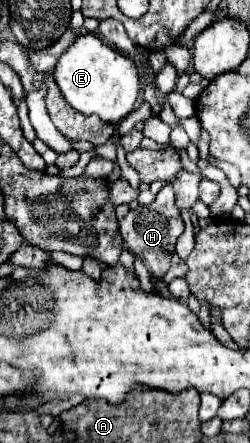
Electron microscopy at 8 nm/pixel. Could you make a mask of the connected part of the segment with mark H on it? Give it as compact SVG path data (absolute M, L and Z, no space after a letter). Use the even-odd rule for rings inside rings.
M164 184L158 192L156 200L148 206L138 206L132 210L132 222L126 222L126 216L118 222L120 224L120 236L124 240L124 246L144 262L148 272L160 280L168 268L170 268L170 256L174 254L174 244L178 236L184 232L184 222L180 218L178 208L174 206L174 190L170 184Z

